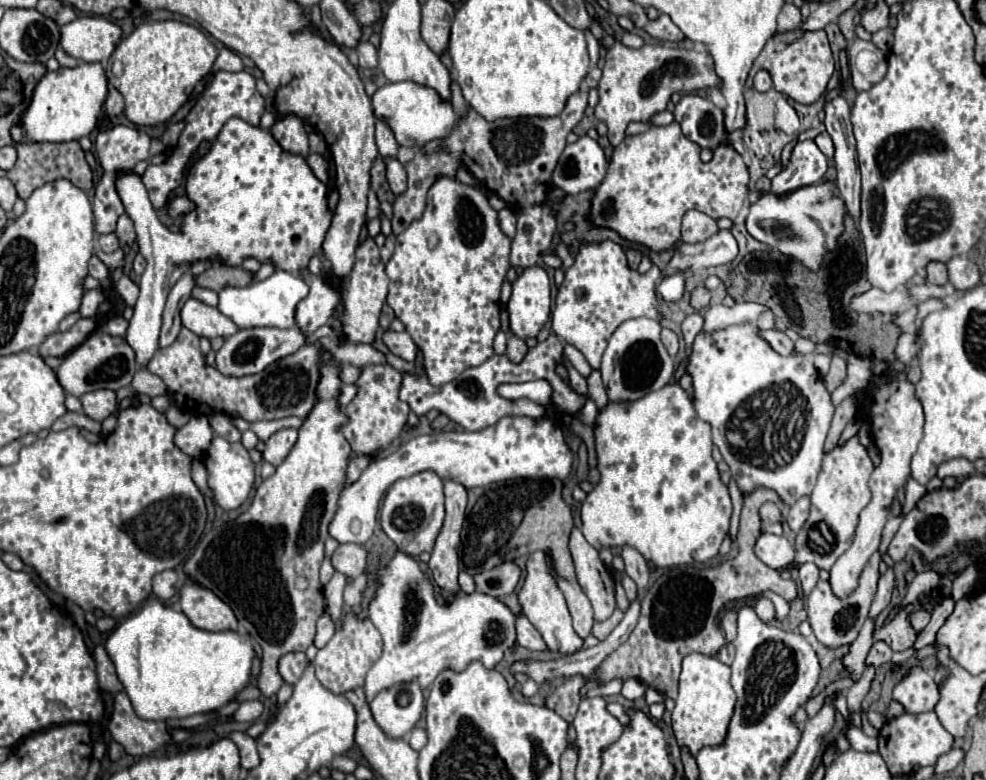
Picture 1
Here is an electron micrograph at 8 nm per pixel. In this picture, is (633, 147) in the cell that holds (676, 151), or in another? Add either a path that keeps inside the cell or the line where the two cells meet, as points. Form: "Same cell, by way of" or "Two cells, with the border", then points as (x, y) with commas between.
Same cell, by way of (675, 155), (650, 173)

